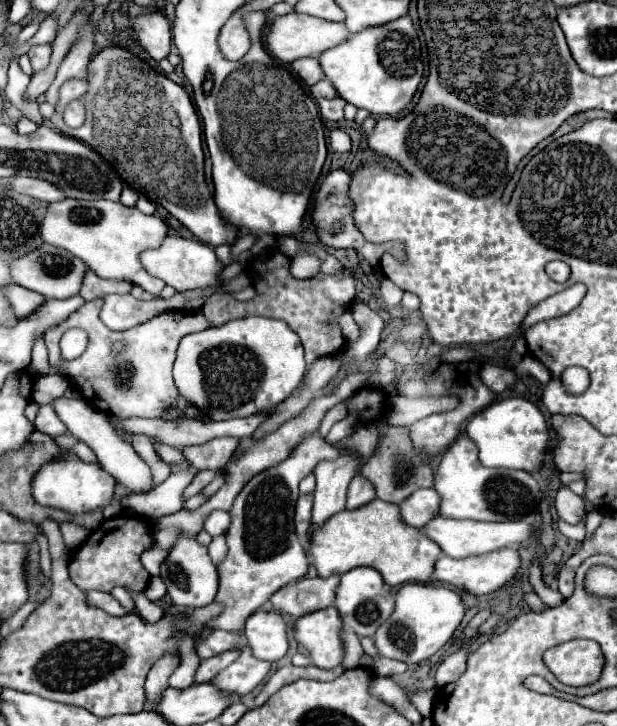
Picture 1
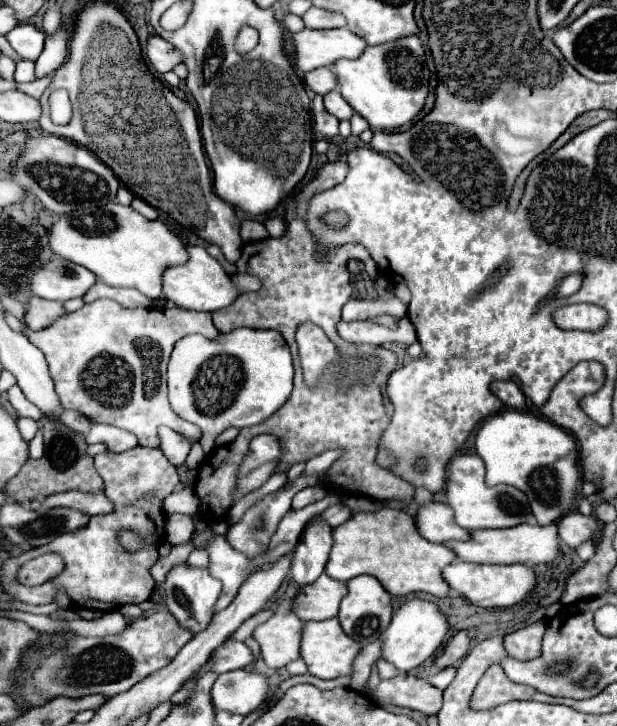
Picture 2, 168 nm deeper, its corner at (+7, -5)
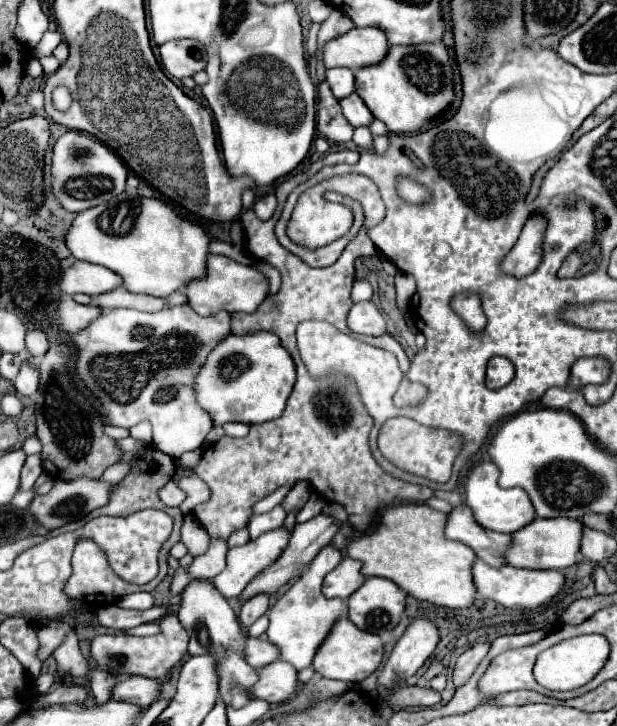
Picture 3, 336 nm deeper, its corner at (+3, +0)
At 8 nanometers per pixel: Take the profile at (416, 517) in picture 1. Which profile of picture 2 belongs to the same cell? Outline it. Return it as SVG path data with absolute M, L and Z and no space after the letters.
M426 503L416 507L416 525L420 533L432 543L448 543L448 541L466 541L470 533L460 529L452 517L452 507L446 503Z

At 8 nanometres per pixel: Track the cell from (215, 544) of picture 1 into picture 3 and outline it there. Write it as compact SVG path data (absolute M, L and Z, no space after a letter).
M246 638L246 646L244 646L244 658L252 668L262 668L270 662L274 662L280 656L278 648L262 638Z

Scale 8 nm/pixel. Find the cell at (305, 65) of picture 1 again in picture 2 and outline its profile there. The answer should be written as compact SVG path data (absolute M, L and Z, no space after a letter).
M320 67L320 69L314 69L310 73L304 75L304 81L306 85L318 93L318 95L324 95L324 93L330 93L338 87L338 81L336 81L336 75L332 73L332 69L328 67Z

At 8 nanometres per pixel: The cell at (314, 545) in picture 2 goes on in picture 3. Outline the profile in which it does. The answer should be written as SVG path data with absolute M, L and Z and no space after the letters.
M332 544L322 548L318 552L318 556L310 562L308 570L294 582L294 586L286 594L282 594L278 598L278 602L268 612L270 626L266 630L266 636L272 644L276 644L280 648L280 658L284 662L292 664L296 670L302 670L312 664L312 658L314 658L318 646L322 644L322 640L326 638L328 630L332 628L336 618L342 612L346 612L346 602L328 600L328 598L324 598L324 594L320 590L326 572L334 570L340 562L342 562L342 554Z

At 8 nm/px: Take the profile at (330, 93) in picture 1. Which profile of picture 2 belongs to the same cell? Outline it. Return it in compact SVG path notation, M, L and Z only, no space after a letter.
M332 91L328 95L324 95L324 105L326 105L326 111L332 113L334 117L338 117L340 121L342 119L350 119L352 117L352 107L342 99L342 95L338 91Z

